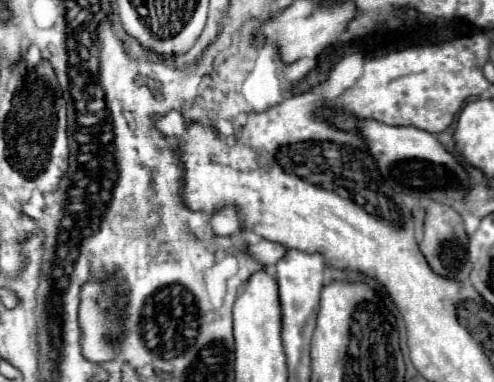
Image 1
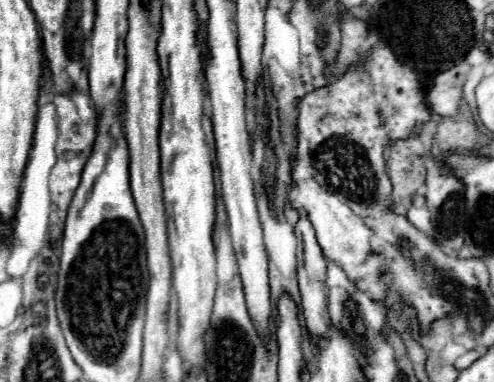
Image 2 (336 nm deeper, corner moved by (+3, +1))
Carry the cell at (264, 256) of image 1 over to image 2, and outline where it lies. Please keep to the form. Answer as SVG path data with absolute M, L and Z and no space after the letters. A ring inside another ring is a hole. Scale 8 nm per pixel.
M300 217L296 223L296 237L300 239L302 253L298 253L298 281L302 293L302 311L310 337L318 335L324 339L328 325L322 319L326 309L326 289L324 289L324 269L326 259L316 241L314 229L308 217Z

